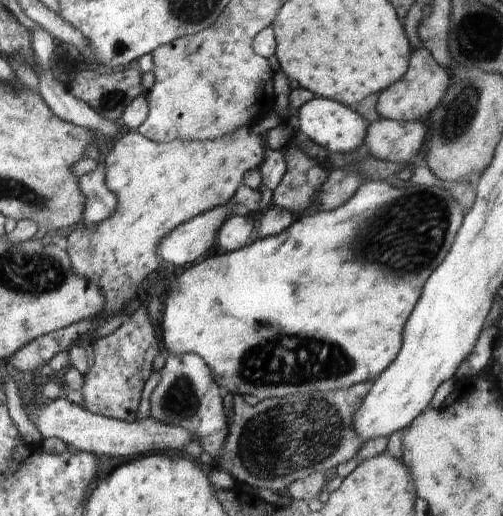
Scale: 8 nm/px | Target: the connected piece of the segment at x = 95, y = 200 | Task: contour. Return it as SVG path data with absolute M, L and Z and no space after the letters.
M104 163L97 164L98 166L93 171L78 179L79 189L86 201L83 221L85 226L90 228L109 217L113 213L117 201L117 196L106 184L106 166Z

